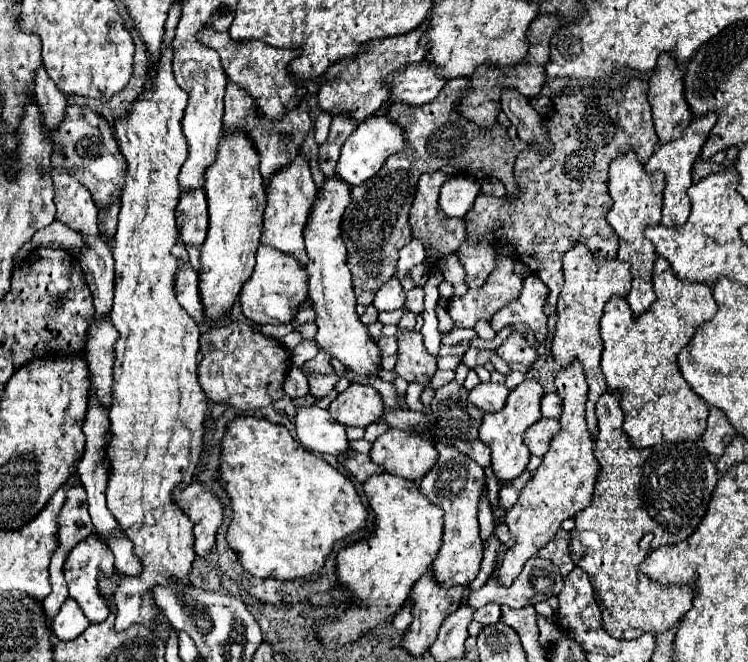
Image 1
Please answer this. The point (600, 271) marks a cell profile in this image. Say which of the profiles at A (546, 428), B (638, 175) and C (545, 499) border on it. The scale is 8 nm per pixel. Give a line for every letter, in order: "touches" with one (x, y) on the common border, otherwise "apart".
A: apart
B: touches (630, 272)
C: touches (586, 393)

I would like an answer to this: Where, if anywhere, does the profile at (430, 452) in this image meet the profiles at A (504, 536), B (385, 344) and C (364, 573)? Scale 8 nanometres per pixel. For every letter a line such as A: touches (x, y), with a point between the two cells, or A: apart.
A: apart
B: apart
C: touches (402, 477)

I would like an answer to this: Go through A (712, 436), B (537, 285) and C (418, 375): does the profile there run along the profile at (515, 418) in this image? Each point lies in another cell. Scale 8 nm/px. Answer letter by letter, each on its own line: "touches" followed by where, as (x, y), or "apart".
A: apart
B: apart
C: apart

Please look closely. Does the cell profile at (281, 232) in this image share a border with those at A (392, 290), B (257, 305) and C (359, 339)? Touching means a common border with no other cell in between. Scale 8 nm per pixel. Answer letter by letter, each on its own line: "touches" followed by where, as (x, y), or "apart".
A: apart
B: touches (284, 252)
C: touches (305, 226)

